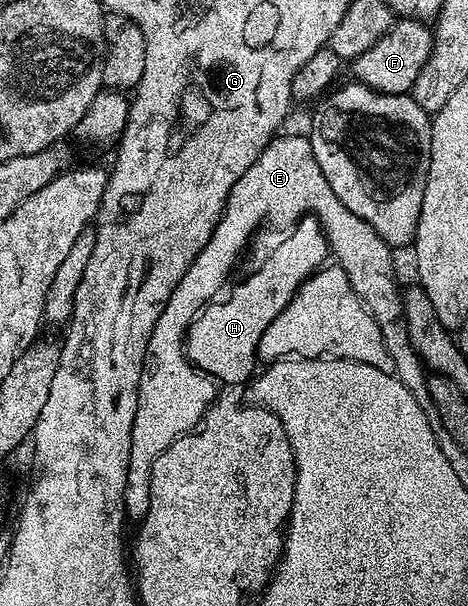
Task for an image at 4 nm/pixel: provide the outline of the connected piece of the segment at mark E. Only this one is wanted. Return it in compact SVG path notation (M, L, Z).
M277 135L270 141L266 150L258 154L254 166L250 166L250 170L246 170L246 174L234 182L234 190L230 190L230 198L210 242L202 246L198 258L190 262L190 270L186 270L178 286L174 286L150 334L138 390L138 410L134 414L132 427L128 485L124 491L124 510L129 521L143 520L150 508L151 468L155 459L178 437L192 432L201 423L210 403L218 395L212 377L188 362L184 337L192 319L202 311L205 304L215 301L221 295L220 287L223 286L224 279L231 274L236 259L240 256L240 260L245 255L250 241L257 235L256 227L259 224L292 226L305 214L315 216L328 237L335 263L346 270L350 286L360 288L358 298L361 302L368 300L368 304L372 304L372 309L368 312L370 315L376 312L374 322L380 320L378 326L384 327L382 342L388 340L386 350L392 348L392 352L396 352L391 371L394 373L400 368L398 372L404 372L403 380L408 380L408 384L416 380L416 372L426 372L420 363L420 356L412 348L406 322L400 324L400 318L404 315L404 297L400 288L392 292L392 287L398 284L397 277L388 280L388 265L394 262L393 249L384 252L384 247L389 244L376 233L374 226L358 218L354 210L346 210L346 206L342 206L338 194L330 190L330 182L326 182L322 166L318 166L314 158L312 143L307 135L284 135Z

